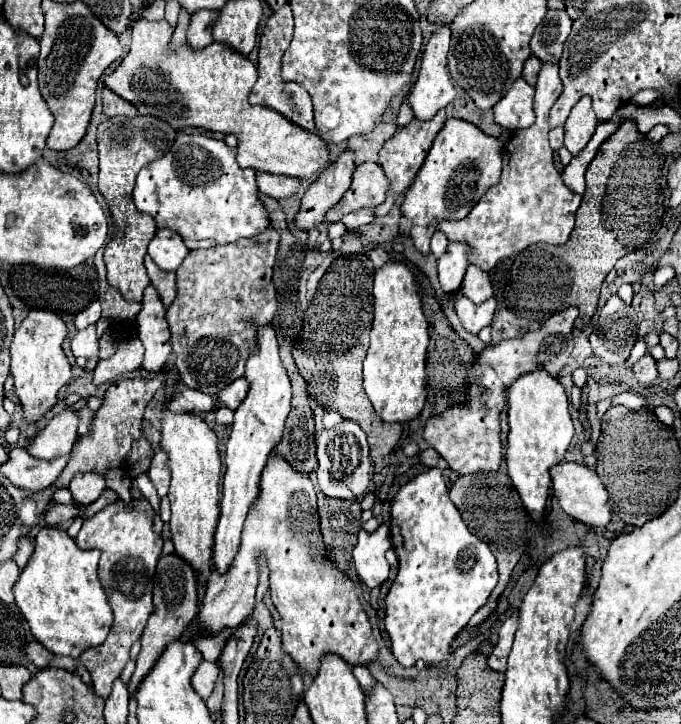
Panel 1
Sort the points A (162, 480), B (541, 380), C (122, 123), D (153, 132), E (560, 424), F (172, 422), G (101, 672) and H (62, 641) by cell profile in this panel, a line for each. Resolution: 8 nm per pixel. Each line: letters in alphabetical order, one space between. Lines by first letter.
A
B E
C D
F
G
H

